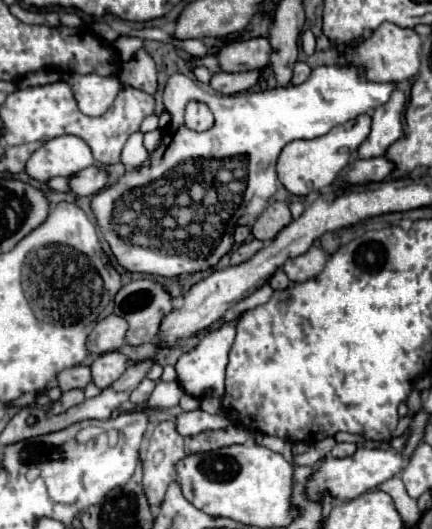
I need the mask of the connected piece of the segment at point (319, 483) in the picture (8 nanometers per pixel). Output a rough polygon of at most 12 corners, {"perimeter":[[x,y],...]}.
{"perimeter":[[359,448],[323,460],[309,484],[311,500],[329,490],[353,500],[397,476],[397,450]]}

